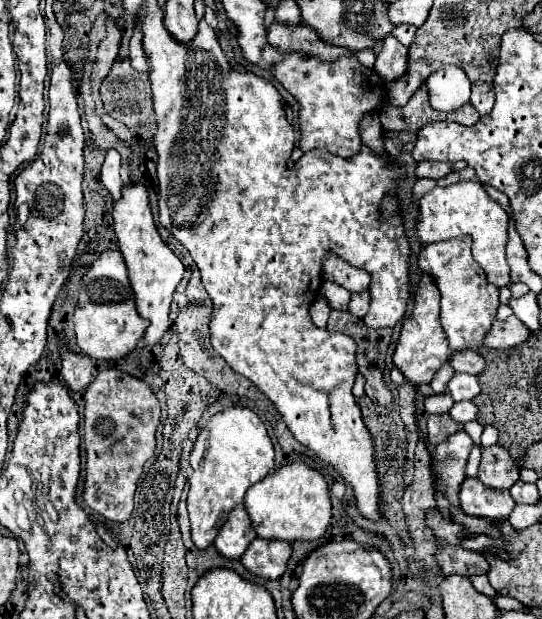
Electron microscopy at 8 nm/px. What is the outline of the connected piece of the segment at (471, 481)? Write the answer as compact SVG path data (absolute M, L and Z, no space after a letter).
M467 477L461 485L461 509L467 515L489 517L489 519L507 519L515 507L515 501L509 491L497 491L485 487L479 479Z

